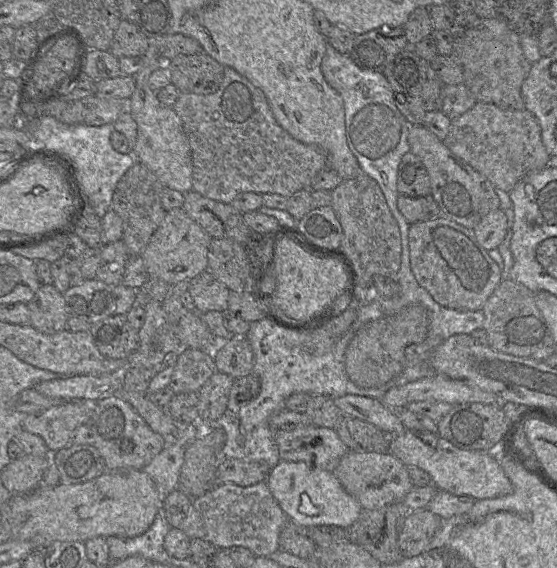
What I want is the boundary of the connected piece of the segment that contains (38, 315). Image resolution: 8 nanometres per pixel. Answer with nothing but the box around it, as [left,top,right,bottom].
[27,284,69,335]

